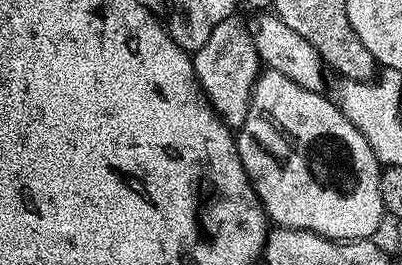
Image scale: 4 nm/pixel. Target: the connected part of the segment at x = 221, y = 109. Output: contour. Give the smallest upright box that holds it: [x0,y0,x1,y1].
[194,17,261,129]

